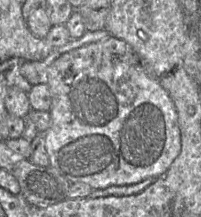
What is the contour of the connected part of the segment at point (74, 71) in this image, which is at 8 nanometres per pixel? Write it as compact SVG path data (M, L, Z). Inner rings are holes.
M110 36L102 41L90 43L60 55L47 69L47 85L52 95L52 104L49 110L51 125L45 131L49 166L66 180L83 182L93 189L135 184L149 178L163 176L178 157L181 151L181 134L176 108L167 91L144 71L135 52L123 40Z

